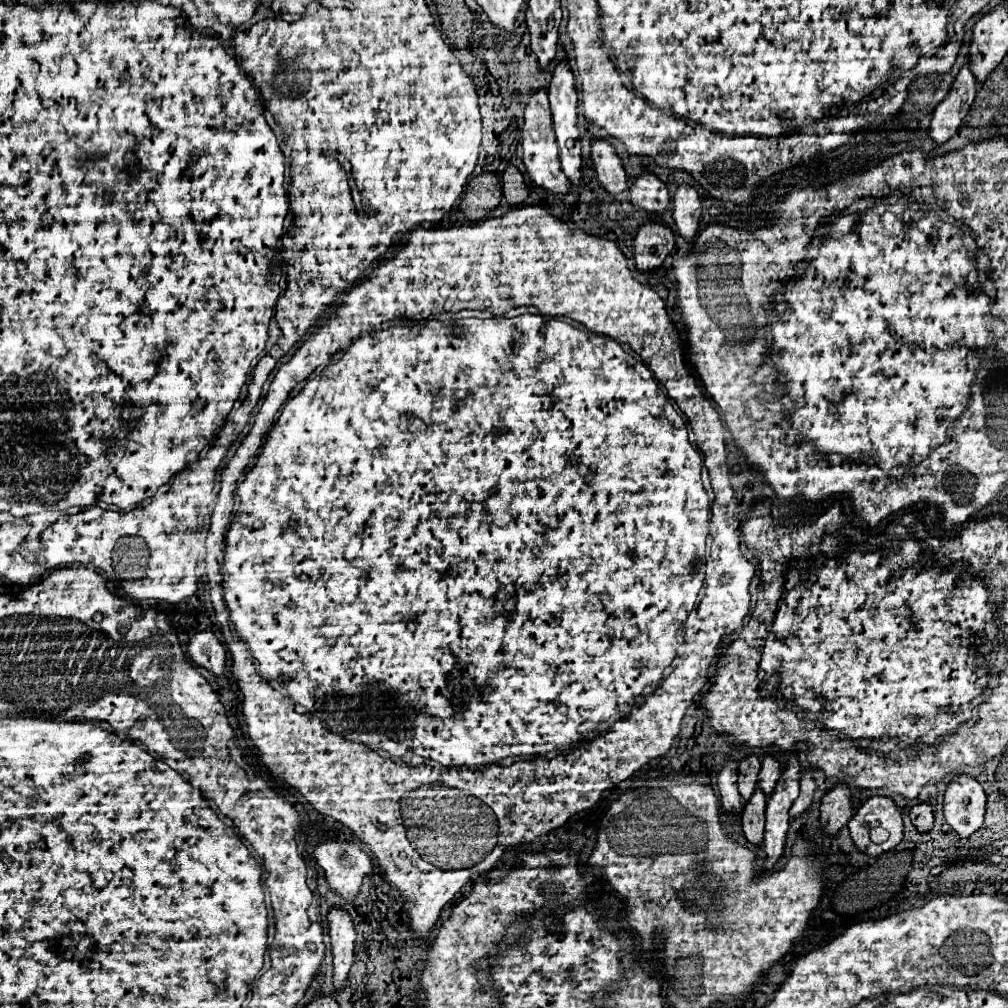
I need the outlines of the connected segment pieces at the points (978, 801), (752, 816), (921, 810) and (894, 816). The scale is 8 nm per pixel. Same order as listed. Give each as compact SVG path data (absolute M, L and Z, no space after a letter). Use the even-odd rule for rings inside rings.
M968 775L948 783L944 797L944 819L958 837L970 837L984 821L986 795L980 783Z
M756 789L756 793L746 803L744 813L742 813L744 837L752 845L760 845L764 841L764 823L766 823L764 809L766 809L766 795L760 789Z
M918 803L910 809L910 821L912 825L920 831L920 833L928 833L932 829L934 823L934 815L932 815L932 807L928 807L928 803Z
M870 797L850 819L848 829L850 829L854 845L862 853L868 853L872 857L892 851L904 837L902 815L896 803L888 797ZM874 827L884 827L890 833L890 837L884 843L874 843L870 839L870 829Z

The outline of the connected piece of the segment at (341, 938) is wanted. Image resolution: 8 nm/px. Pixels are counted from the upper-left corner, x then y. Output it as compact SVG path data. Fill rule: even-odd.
M332 909L328 913L328 929L334 955L334 987L342 989L354 963L356 931L350 915L344 909Z

